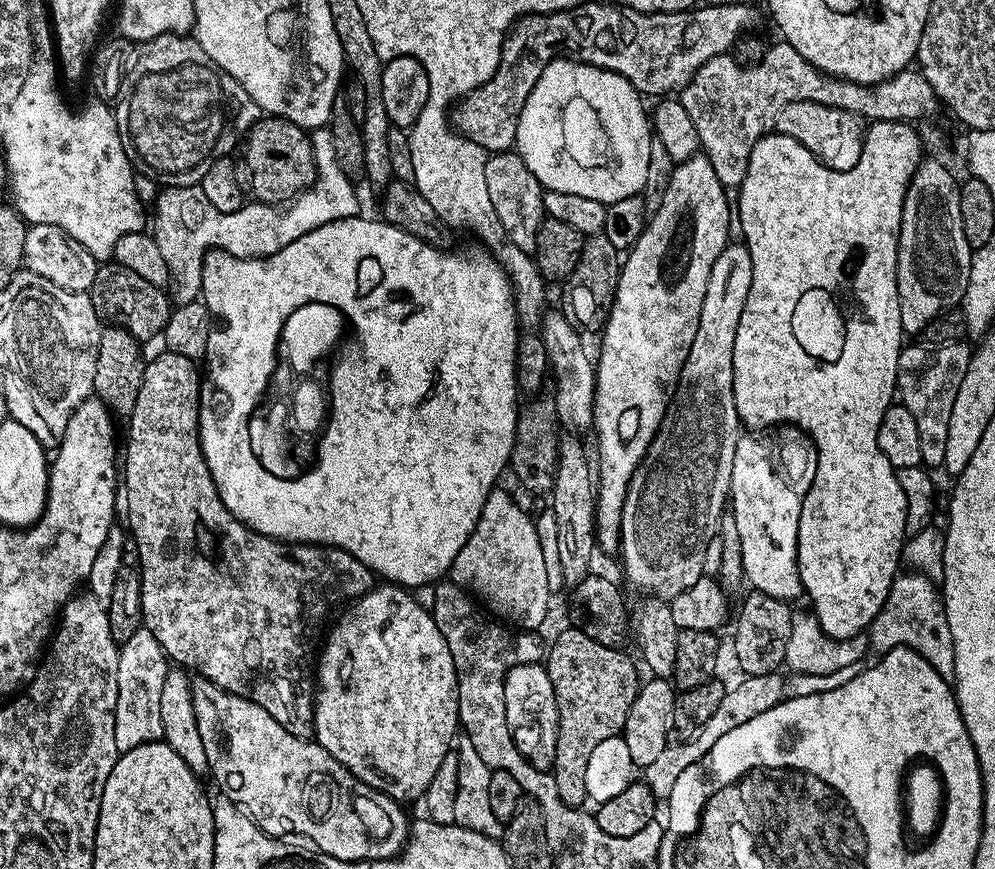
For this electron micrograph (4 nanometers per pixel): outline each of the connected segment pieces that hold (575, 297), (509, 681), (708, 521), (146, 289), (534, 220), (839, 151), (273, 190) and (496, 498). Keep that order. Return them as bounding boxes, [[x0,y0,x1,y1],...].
[[564,234,622,333],[504,662,558,757],[619,242,754,598],[90,262,174,342],[486,150,546,254],[775,102,864,168],[242,115,316,206],[450,486,550,630]]

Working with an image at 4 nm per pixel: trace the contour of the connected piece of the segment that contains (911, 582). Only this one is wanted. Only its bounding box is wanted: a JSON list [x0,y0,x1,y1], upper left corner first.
[867,572,954,683]

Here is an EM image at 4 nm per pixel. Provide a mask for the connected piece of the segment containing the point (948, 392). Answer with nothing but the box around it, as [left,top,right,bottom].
[896,342,972,470]

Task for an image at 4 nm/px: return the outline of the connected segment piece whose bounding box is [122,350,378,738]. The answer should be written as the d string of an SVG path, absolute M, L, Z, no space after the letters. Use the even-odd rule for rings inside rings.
M167 350L161 353L161 356L156 356L153 360L151 357L145 363L142 386L138 386L138 402L134 402L132 415L126 420L128 445L125 448L123 445L122 448L122 492L123 495L124 492L128 495L129 525L127 524L127 527L130 529L131 539L136 541L136 549L140 555L140 615L143 627L148 628L150 634L154 634L154 638L158 638L169 661L176 663L177 660L180 663L177 665L193 673L196 671L197 677L209 680L211 684L216 684L230 694L252 700L258 706L262 706L262 710L269 712L290 734L311 737L314 732L314 657L317 655L322 633L329 623L328 615L331 614L332 608L359 600L371 588L377 587L378 577L346 550L328 548L325 544L285 544L282 540L275 540L266 534L258 534L254 529L247 528L242 521L234 518L234 514L230 514L230 510L226 510L214 486L214 478L206 466L200 445L201 369L196 369L199 368L197 361L182 354L174 354Z

